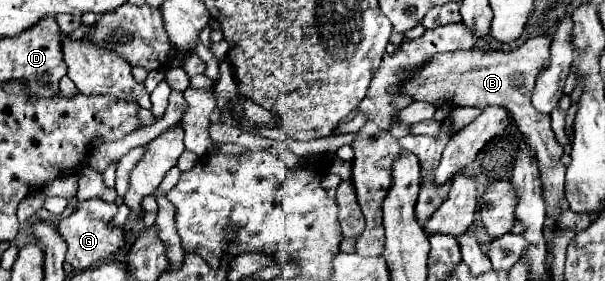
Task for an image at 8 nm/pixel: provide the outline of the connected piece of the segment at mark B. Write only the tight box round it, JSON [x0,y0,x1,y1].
[400,36,566,222]

